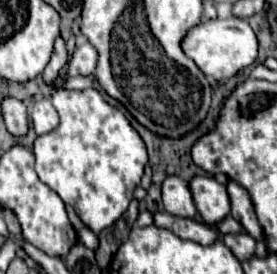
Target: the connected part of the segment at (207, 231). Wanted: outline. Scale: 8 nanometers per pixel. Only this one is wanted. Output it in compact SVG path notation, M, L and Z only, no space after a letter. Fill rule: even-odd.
M156 212L154 224L160 228L166 228L166 230L172 230L176 236L198 242L202 246L210 246L220 238L220 234L216 232L214 226L208 226L194 218L178 218L168 212Z

